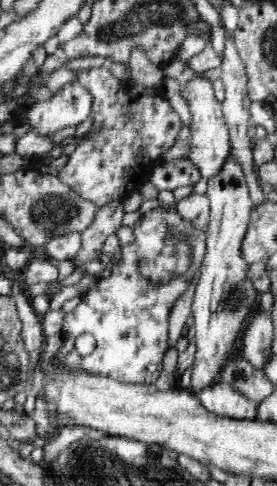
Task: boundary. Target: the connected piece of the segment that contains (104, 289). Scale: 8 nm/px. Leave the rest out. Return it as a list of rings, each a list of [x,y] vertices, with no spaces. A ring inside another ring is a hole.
[[[157,207],[156,209],[145,212],[141,216],[139,222],[136,223],[135,227],[133,228],[133,235],[135,235],[135,240],[133,243],[120,246],[118,251],[119,261],[111,269],[111,275],[101,278],[98,283],[93,285],[93,287],[89,287],[86,293],[83,294],[81,303],[75,307],[74,311],[71,311],[71,313],[67,313],[65,315],[65,321],[63,321],[63,328],[61,329],[61,333],[64,336],[65,341],[63,341],[63,347],[59,349],[59,352],[61,352],[62,357],[66,357],[70,363],[80,365],[81,368],[87,368],[87,370],[91,370],[92,372],[95,372],[95,374],[111,376],[113,379],[123,380],[125,383],[153,384],[155,381],[157,381],[159,375],[161,375],[163,357],[168,350],[167,340],[169,333],[169,314],[171,309],[179,297],[181,297],[181,295],[187,291],[194,277],[200,275],[202,256],[205,255],[206,232],[199,230],[199,228],[195,228],[191,222],[181,218],[181,216],[177,214],[176,209],[167,210],[167,208]],[[87,333],[91,334],[95,338],[97,346],[92,353],[85,355],[85,357],[81,357],[76,351],[75,340],[80,335],[85,335]]]

